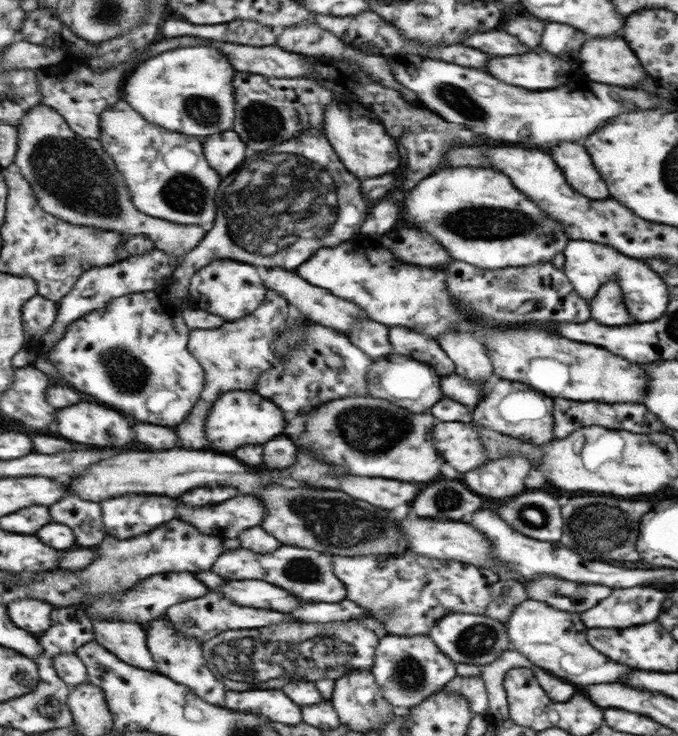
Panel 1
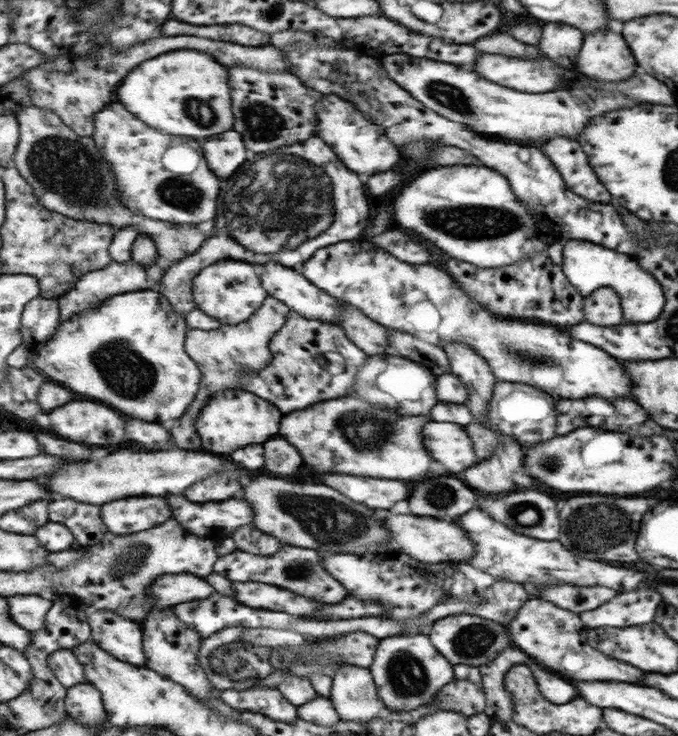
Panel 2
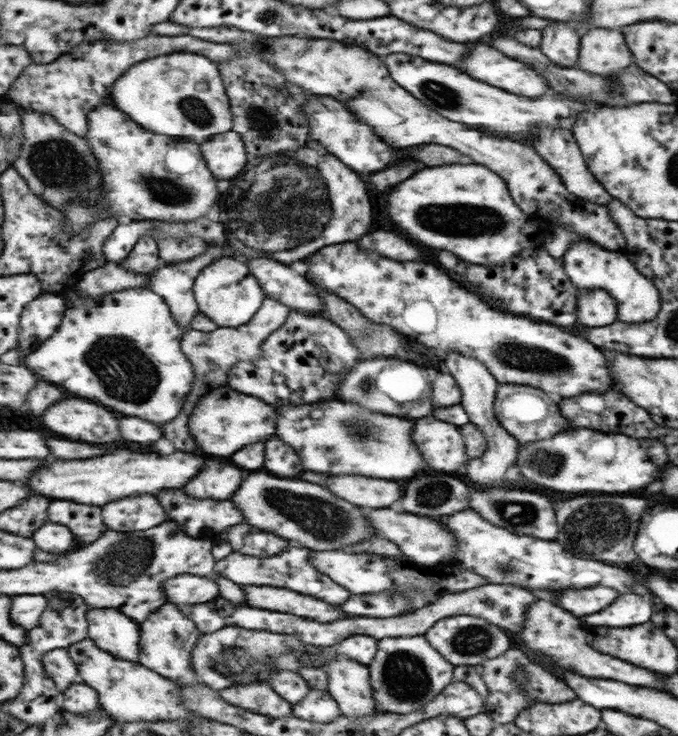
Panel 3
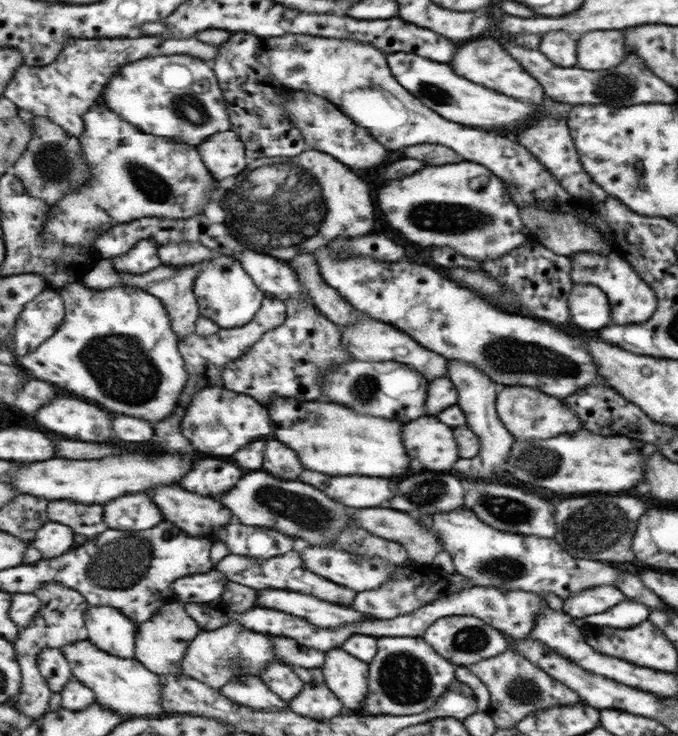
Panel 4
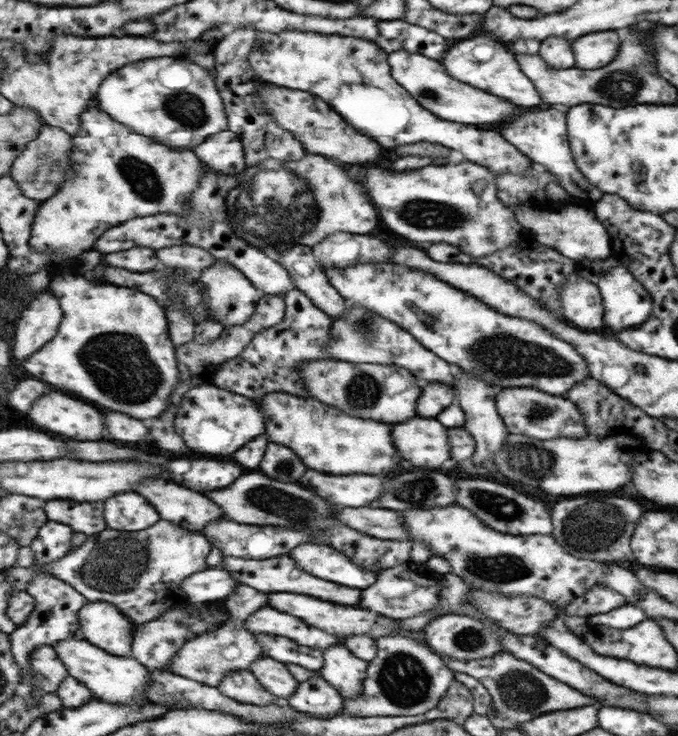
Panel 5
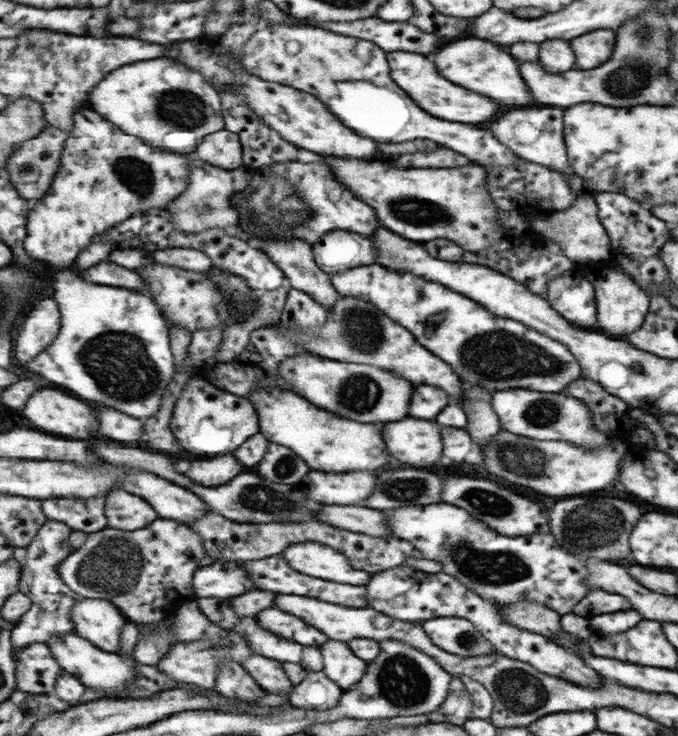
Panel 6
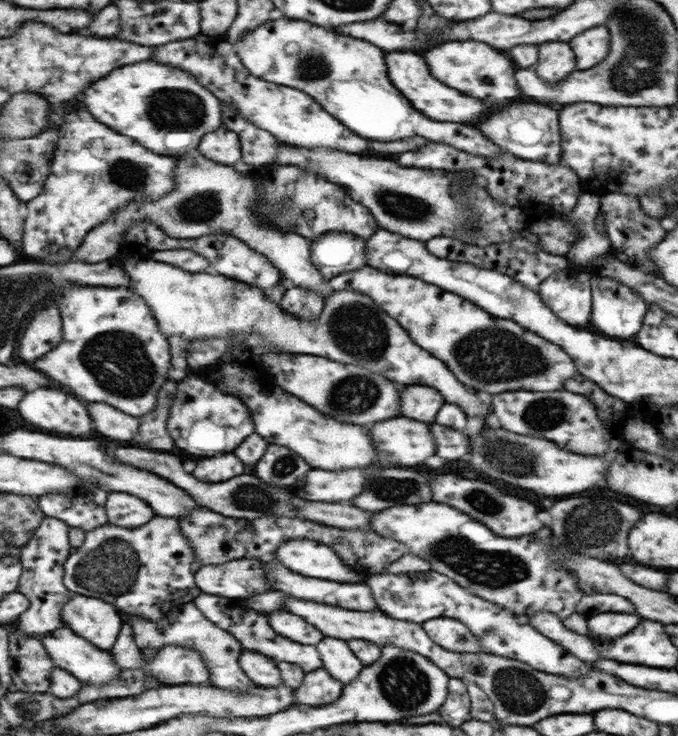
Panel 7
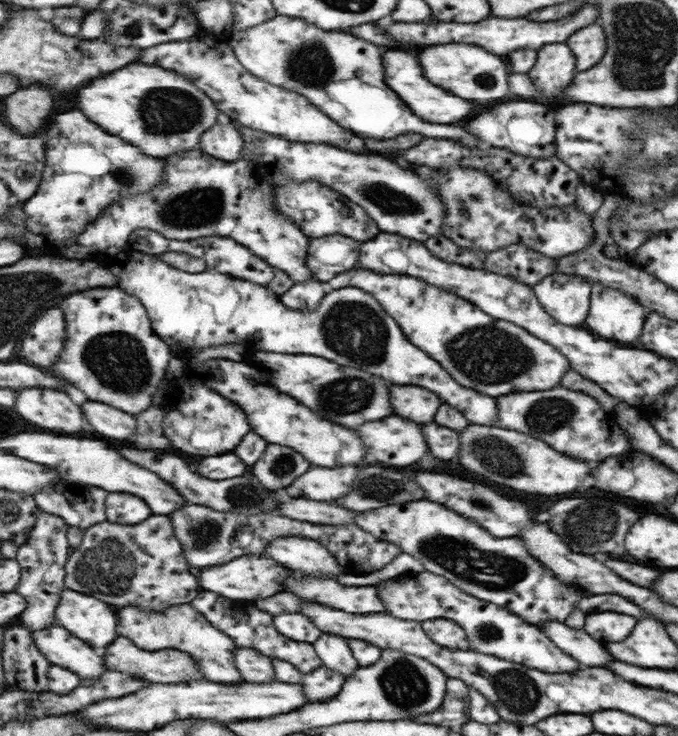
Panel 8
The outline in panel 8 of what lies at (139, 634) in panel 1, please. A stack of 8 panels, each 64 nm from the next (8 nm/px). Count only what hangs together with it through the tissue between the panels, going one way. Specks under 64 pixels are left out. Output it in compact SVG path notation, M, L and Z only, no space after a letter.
M65 589L58 604L58 624L102 651L118 637L118 613L95 595Z

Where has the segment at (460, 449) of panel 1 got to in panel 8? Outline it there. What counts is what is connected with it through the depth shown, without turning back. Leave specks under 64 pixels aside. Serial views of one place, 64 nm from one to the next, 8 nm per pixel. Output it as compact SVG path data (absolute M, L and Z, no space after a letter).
M391 414L383 422L367 422L357 430L367 442L367 456L381 464L407 466L427 452L419 426L411 419Z

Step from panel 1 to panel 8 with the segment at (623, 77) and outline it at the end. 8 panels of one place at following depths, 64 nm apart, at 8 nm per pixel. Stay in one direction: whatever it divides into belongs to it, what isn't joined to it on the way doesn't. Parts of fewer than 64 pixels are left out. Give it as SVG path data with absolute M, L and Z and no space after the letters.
M598 23L584 26L577 33L573 34L571 42L565 42L571 46L574 53L577 68L581 71L591 69L597 62L601 61L606 49L606 34Z

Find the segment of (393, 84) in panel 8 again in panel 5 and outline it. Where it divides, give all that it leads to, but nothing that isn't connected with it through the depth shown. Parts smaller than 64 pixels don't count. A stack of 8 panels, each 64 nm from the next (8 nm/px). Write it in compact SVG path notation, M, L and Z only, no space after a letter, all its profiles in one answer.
M403 50L393 52L391 54L390 74L403 90L406 90L431 114L435 114L437 118L449 120L449 122L463 122L463 124L505 124L505 122L513 121L513 116L523 112L525 108L515 106L513 102L509 102L505 98L499 98L498 95L485 94L485 90L477 90L471 88L467 84L461 84L453 78L449 78L443 72L443 66L435 60L429 60L421 54L407 54Z

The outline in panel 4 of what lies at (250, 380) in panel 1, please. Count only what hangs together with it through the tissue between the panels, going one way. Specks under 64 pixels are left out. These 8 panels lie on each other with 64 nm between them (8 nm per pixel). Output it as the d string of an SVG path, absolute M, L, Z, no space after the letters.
M266 298L255 318L249 324L237 328L222 328L217 334L207 337L194 332L185 340L180 341L179 350L182 357L185 358L191 382L187 382L187 390L182 392L183 398L179 399L179 410L175 410L175 418L167 417L167 422L155 422L154 426L157 431L156 435L162 438L164 444L167 444L171 450L181 450L181 452L193 452L195 450L193 444L189 442L189 438L185 438L181 434L181 420L183 420L183 416L185 416L185 412L187 412L187 408L189 408L189 404L191 404L197 390L210 387L213 384L220 384L223 371L225 371L227 365L245 356L256 345L256 342L264 336L265 332L269 332L273 328L279 328L283 324L285 309L286 306L283 301Z

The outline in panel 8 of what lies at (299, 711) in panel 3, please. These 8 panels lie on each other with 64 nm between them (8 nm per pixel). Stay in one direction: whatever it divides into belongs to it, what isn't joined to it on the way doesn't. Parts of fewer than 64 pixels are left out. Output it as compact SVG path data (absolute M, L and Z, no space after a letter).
M321 664L313 672L302 674L299 682L303 686L303 692L307 694L307 698L311 702L319 702L319 700L333 698L341 688L343 678L342 674L327 669Z

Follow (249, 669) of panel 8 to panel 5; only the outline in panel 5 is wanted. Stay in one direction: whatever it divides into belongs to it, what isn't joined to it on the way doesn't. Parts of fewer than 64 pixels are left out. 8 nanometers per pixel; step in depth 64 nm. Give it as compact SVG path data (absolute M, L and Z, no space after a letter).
M261 657L251 665L251 671L263 682L267 690L271 690L275 696L287 698L287 694L293 692L298 683L287 674L286 665L271 657Z

